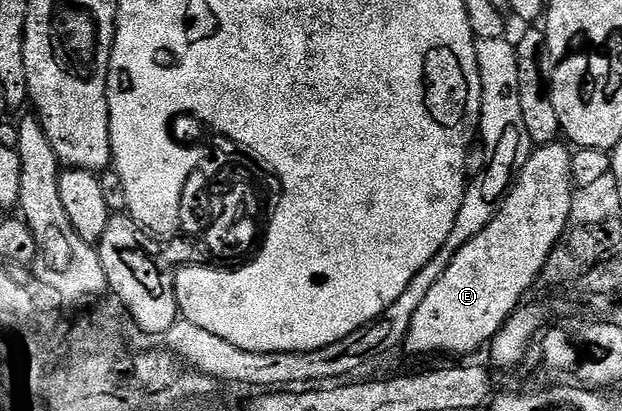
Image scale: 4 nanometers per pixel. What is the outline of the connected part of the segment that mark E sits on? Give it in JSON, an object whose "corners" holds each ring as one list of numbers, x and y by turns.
{"corners":[[563,143,541,144,529,155,526,166,518,175,508,195,496,210,496,216,446,266,442,278,434,282,434,287,426,293,426,298,418,305,414,318,410,318,410,330,406,348,420,356,432,356,441,352,444,356,468,356,487,345,500,332,500,327,508,317,521,307,524,295,539,281,540,272,550,258,551,250,565,229,569,227,574,181,572,179,571,151,563,148]]}

